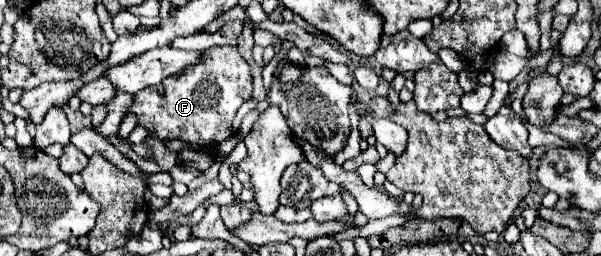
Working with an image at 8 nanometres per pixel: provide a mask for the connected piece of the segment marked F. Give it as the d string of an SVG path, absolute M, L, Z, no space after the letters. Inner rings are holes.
M213 46L205 62L181 72L181 76L169 76L161 88L145 88L135 94L135 104L131 112L137 114L139 124L151 132L151 140L145 142L153 150L151 160L155 160L163 170L177 164L179 152L165 148L169 140L181 138L187 144L217 144L231 136L231 122L237 108L251 98L251 72L247 62L241 58L235 46Z

